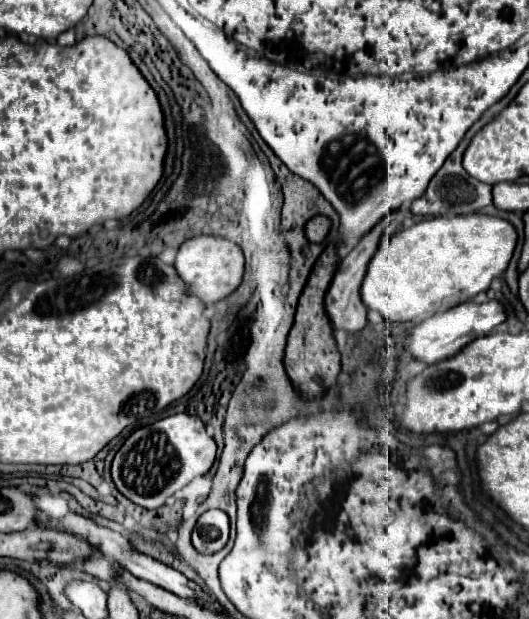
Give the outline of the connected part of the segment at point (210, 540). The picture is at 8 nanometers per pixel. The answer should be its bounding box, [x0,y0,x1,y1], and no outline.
[192,509,228,553]

